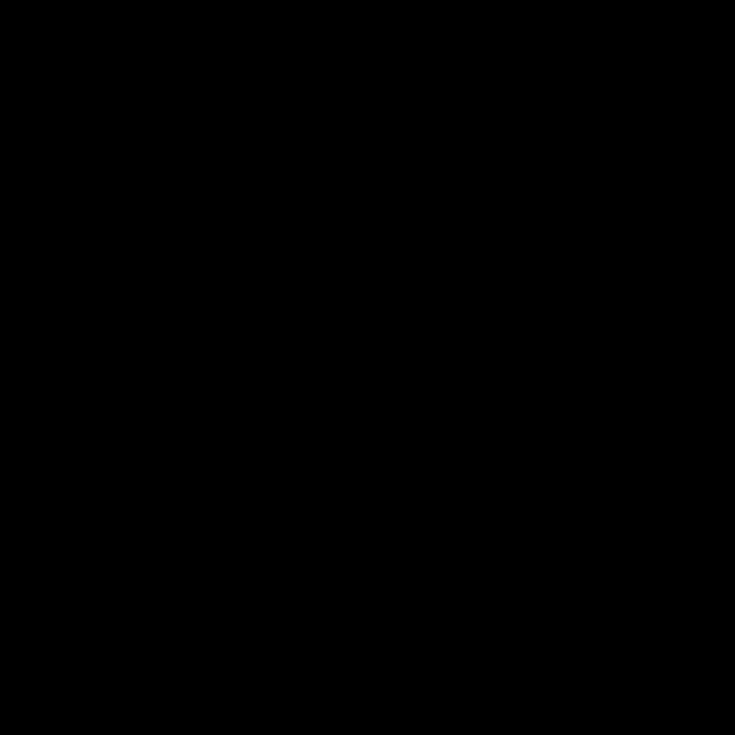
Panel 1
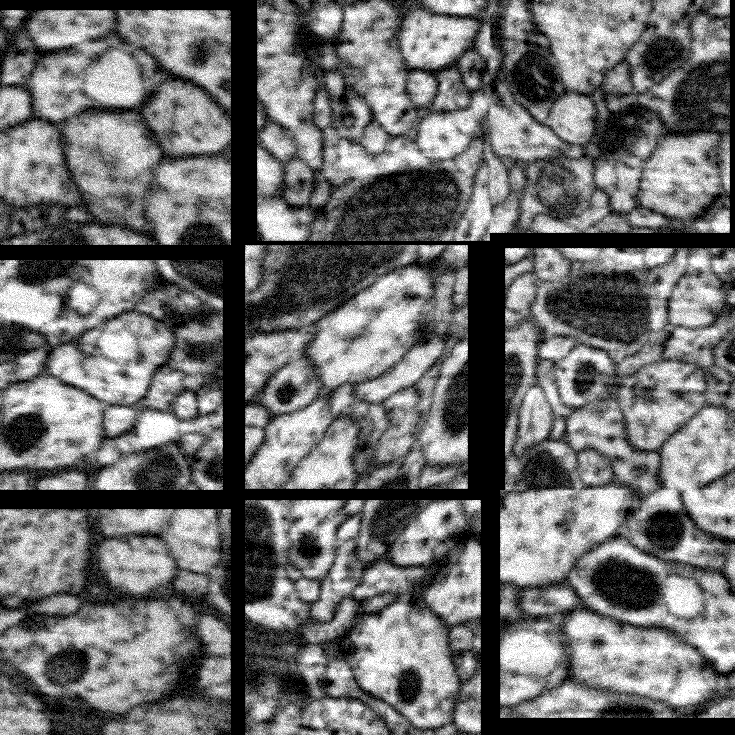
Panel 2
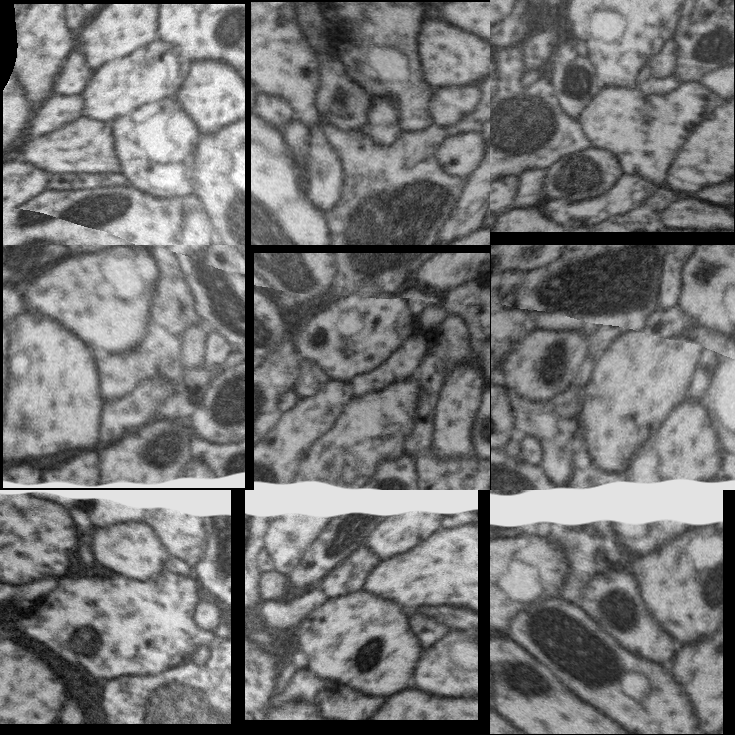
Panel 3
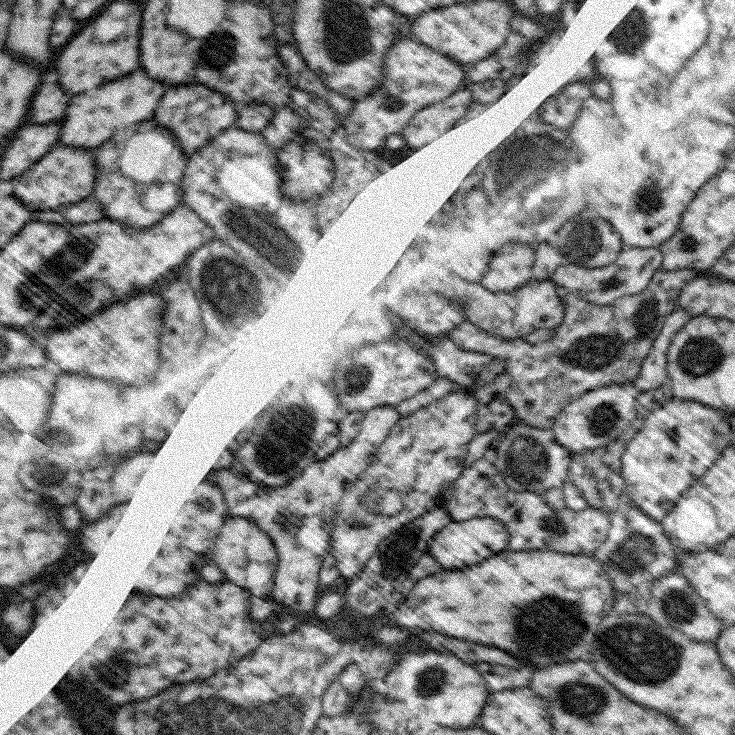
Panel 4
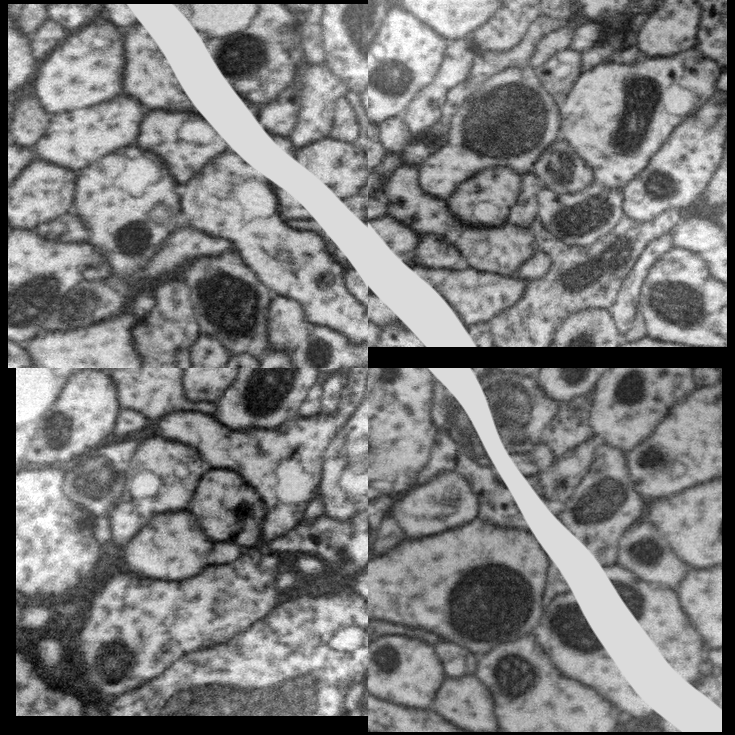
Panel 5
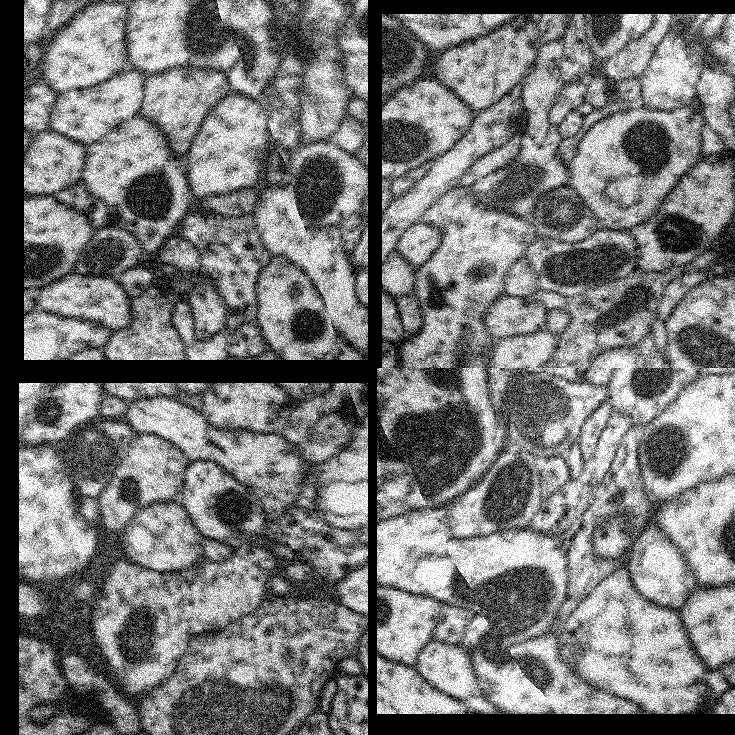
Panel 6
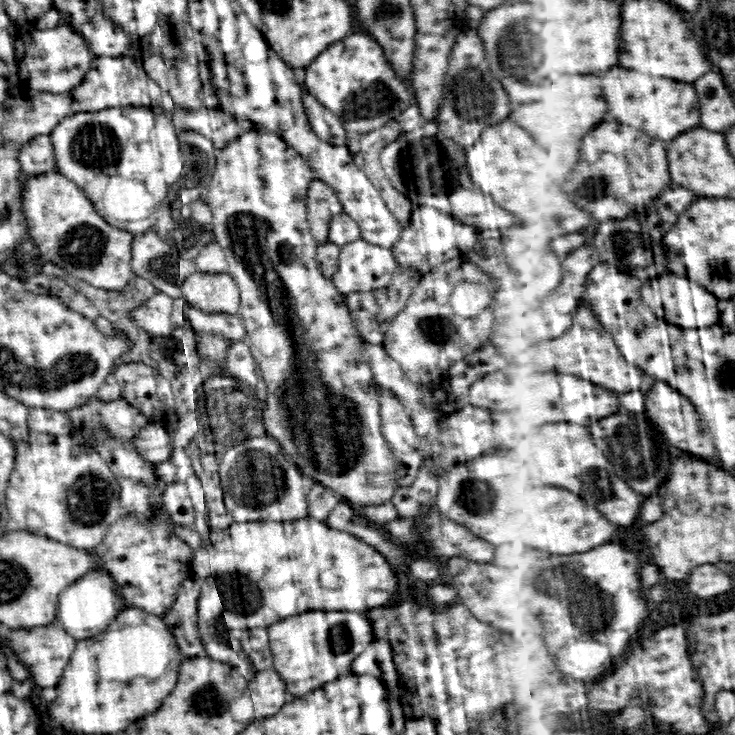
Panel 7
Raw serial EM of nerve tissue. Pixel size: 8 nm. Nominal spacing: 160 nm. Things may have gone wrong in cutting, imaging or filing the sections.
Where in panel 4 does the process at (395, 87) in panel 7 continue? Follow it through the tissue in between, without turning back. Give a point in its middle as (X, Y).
(418, 77)

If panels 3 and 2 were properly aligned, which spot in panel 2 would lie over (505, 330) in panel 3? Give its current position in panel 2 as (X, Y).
(558, 334)

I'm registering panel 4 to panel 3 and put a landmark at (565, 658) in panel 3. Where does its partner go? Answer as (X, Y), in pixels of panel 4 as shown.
(634, 666)

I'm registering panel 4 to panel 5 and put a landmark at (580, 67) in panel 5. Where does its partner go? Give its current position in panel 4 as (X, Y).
(615, 122)

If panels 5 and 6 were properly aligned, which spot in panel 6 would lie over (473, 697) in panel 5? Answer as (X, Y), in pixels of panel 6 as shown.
(463, 659)

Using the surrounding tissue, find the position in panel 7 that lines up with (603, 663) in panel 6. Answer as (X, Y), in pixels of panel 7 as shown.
(138, 685)

